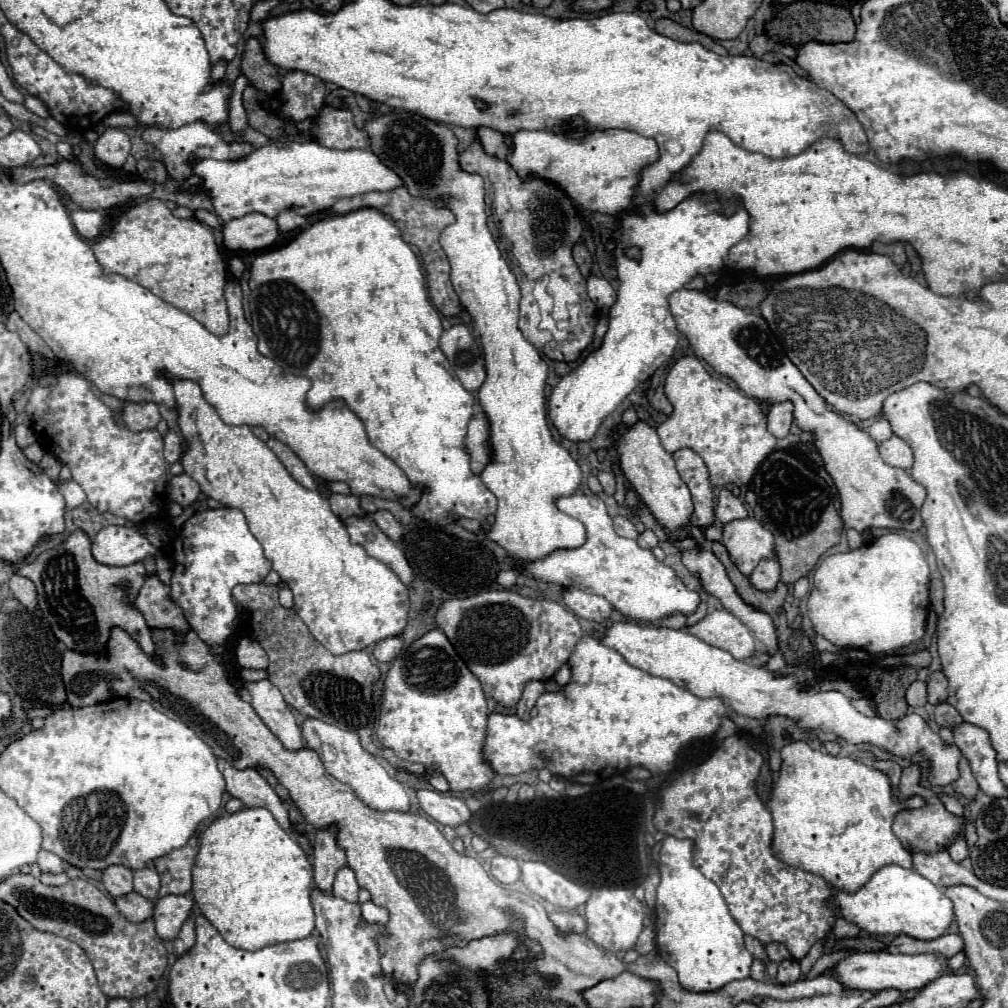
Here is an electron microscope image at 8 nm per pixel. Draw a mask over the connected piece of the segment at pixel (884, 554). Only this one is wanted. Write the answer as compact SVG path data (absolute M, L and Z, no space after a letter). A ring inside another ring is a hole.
M894 530L870 546L828 556L814 572L808 616L816 634L840 648L862 648L872 654L896 654L924 638L928 616L930 572L916 542Z

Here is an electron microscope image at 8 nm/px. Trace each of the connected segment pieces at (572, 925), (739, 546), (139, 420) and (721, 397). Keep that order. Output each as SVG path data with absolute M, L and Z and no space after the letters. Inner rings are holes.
M552 912L550 914L552 924L556 926L556 930L560 930L560 934L584 934L586 932L586 920L582 914L576 912Z
M754 518L724 524L722 536L722 544L744 576L750 576L760 560L776 556L776 542L772 534Z
M124 402L122 420L128 426L128 430L140 432L146 428L156 428L156 424L160 420L160 412L154 402L144 402L144 404Z
M684 356L672 366L666 376L664 392L674 410L666 422L656 428L662 446L668 452L680 448L692 448L698 452L710 470L710 482L714 486L748 484L760 462L774 452L776 438L766 428L768 420L760 402L746 396L725 379L712 376L696 356Z

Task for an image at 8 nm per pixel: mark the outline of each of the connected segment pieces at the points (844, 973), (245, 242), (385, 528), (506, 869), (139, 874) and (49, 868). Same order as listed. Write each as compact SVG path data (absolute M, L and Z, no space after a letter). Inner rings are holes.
M887 950L856 952L838 964L834 968L834 974L846 988L866 988L872 992L896 988L904 994L908 990L922 990L936 978L950 974L952 970L948 968L948 960L950 958L944 958L942 954L908 956L908 954L892 954Z
M246 214L224 224L224 246L228 250L262 251L278 238L278 224L264 214Z
M378 510L378 512L372 514L372 518L374 518L374 522L380 526L380 530L382 530L388 538L392 538L394 542L398 542L398 540L402 538L402 526L400 526L400 522L398 522L390 512Z
M496 856L490 866L492 876L502 884L514 884L520 880L520 862L510 856Z
M142 868L134 872L134 892L148 900L156 900L160 890L160 876L154 868Z
M42 850L40 854L38 854L38 866L40 866L40 870L42 872L52 872L52 874L60 874L60 872L64 872L64 862L56 856L56 854L52 854L52 852L46 852L46 850Z

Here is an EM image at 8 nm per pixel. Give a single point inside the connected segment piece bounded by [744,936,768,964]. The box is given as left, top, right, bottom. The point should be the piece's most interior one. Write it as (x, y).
(754, 947)

